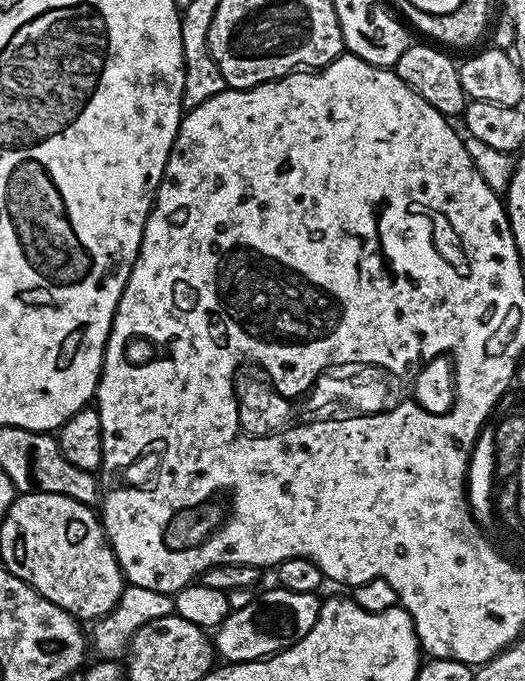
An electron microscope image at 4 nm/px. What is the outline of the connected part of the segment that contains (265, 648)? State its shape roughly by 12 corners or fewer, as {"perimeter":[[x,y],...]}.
{"perimeter":[[272,586],[229,611],[215,651],[234,664],[310,634],[315,592]]}

